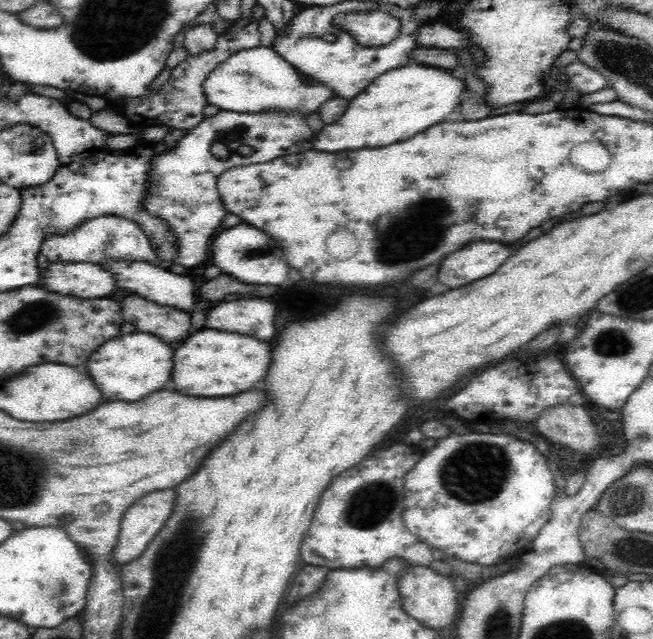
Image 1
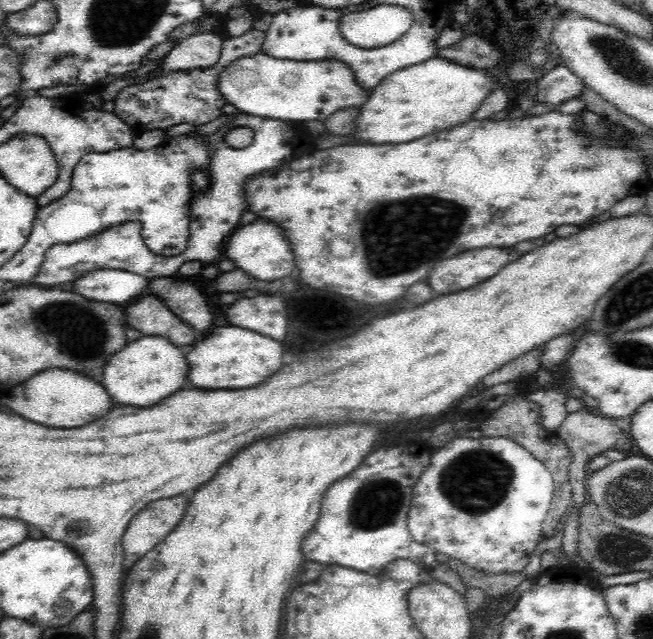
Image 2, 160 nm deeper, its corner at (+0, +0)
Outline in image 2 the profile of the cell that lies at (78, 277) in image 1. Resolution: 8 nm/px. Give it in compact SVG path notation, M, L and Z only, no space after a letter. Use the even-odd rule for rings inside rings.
M95 270L76 280L74 290L90 300L128 304L142 294L147 295L149 279L127 270Z

